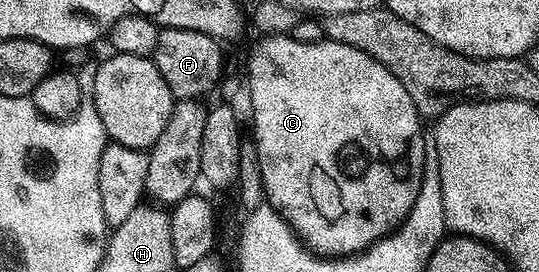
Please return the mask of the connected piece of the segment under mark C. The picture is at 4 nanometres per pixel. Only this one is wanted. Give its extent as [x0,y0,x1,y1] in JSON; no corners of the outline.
[248,35,426,256]

